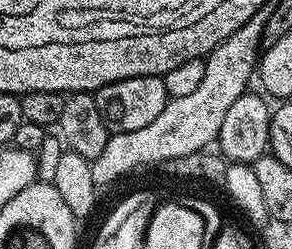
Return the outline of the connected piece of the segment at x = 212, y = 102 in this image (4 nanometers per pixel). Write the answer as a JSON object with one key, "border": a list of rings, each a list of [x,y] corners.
{"border":[[[259,17],[249,19],[245,27],[237,27],[237,31],[229,35],[229,39],[225,39],[213,52],[207,54],[205,75],[201,78],[201,84],[190,95],[185,95],[185,99],[170,98],[165,111],[161,111],[161,115],[157,115],[157,119],[149,123],[149,127],[141,127],[141,131],[134,134],[133,139],[128,140],[131,142],[124,149],[114,153],[114,148],[108,147],[99,158],[91,162],[96,186],[103,187],[114,177],[121,176],[127,165],[155,167],[165,160],[202,153],[208,147],[214,146],[221,123],[224,121],[225,111],[236,102],[238,96],[248,92],[250,85],[247,84],[253,81],[253,74],[261,56],[262,40],[263,31]]]}

